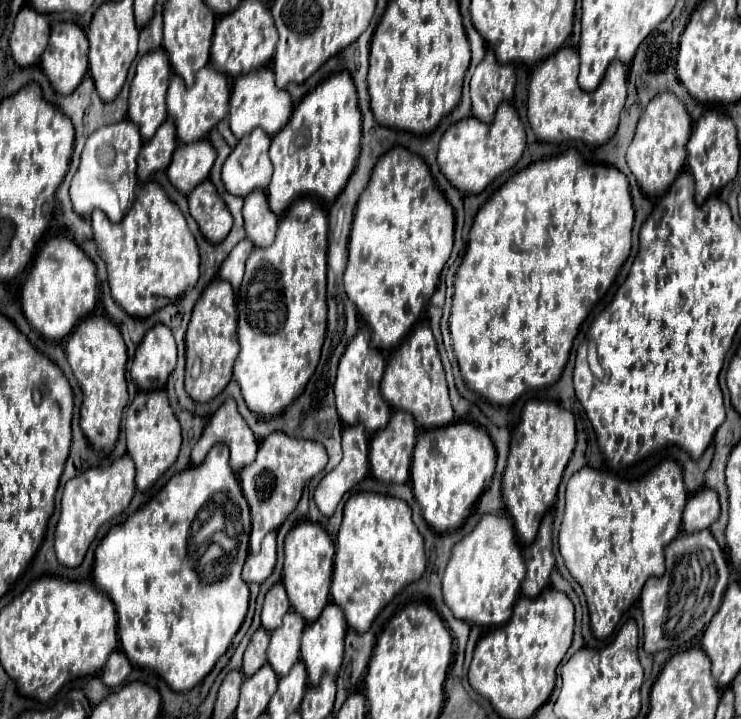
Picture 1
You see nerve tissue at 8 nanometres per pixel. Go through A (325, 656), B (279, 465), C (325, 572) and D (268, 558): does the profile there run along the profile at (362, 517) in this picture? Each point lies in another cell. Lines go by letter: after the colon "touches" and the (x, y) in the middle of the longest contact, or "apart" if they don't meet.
A: touches (342, 612)
B: apart
C: touches (332, 569)
D: apart

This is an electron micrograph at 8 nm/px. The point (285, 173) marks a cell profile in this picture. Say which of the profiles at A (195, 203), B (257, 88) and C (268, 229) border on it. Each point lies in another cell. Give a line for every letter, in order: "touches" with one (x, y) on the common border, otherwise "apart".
A: apart
B: touches (286, 123)
C: touches (269, 206)

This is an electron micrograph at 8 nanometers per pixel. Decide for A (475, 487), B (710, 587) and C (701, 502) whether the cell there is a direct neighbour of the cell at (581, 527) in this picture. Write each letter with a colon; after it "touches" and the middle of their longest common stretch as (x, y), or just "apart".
A: apart
B: touches (665, 566)
C: touches (683, 513)

